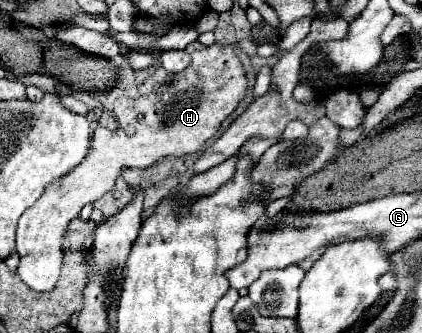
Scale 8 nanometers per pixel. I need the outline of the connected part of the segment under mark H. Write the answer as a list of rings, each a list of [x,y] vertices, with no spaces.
[[[193,42],[185,50],[189,50],[189,56],[193,62],[183,72],[175,74],[173,84],[157,94],[149,94],[149,96],[143,96],[137,100],[131,100],[125,96],[117,98],[115,100],[115,116],[117,116],[119,128],[117,130],[97,128],[93,138],[91,138],[91,146],[89,146],[89,152],[83,158],[83,162],[73,172],[69,172],[67,176],[53,182],[45,190],[45,194],[31,208],[27,208],[23,212],[23,216],[19,218],[19,226],[17,226],[19,268],[17,268],[17,274],[31,290],[35,290],[35,292],[53,290],[53,286],[57,284],[57,278],[61,274],[61,264],[63,264],[63,256],[65,256],[65,250],[61,250],[61,242],[63,242],[63,236],[67,232],[69,222],[79,216],[79,212],[85,204],[91,204],[91,202],[99,200],[105,192],[109,192],[115,184],[115,178],[119,176],[119,172],[125,166],[145,168],[163,156],[185,156],[191,152],[199,152],[201,146],[209,138],[213,138],[213,134],[217,132],[221,122],[243,100],[243,96],[247,92],[247,78],[245,78],[243,66],[239,62],[237,50],[233,46],[229,46],[227,42],[217,42],[211,46],[203,46],[199,42]]]

